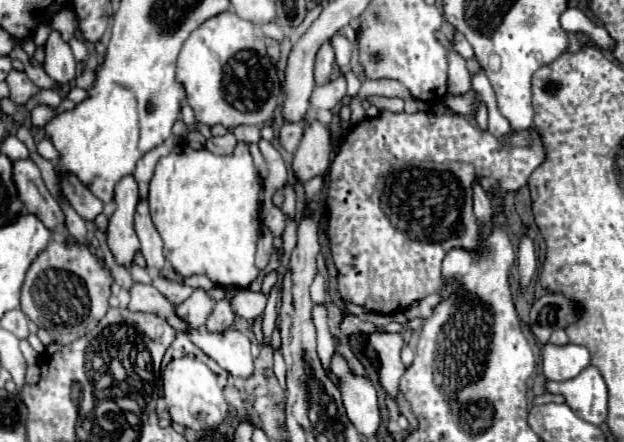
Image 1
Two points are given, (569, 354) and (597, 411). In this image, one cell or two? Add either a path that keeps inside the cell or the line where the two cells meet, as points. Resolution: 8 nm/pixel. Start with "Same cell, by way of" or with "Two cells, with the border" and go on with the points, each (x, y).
Two cells, with the border (547, 380), (562, 382), (563, 380), (573, 379), (575, 378), (575, 376), (580, 375), (580, 373), (584, 371), (585, 368), (588, 368), (590, 365)

